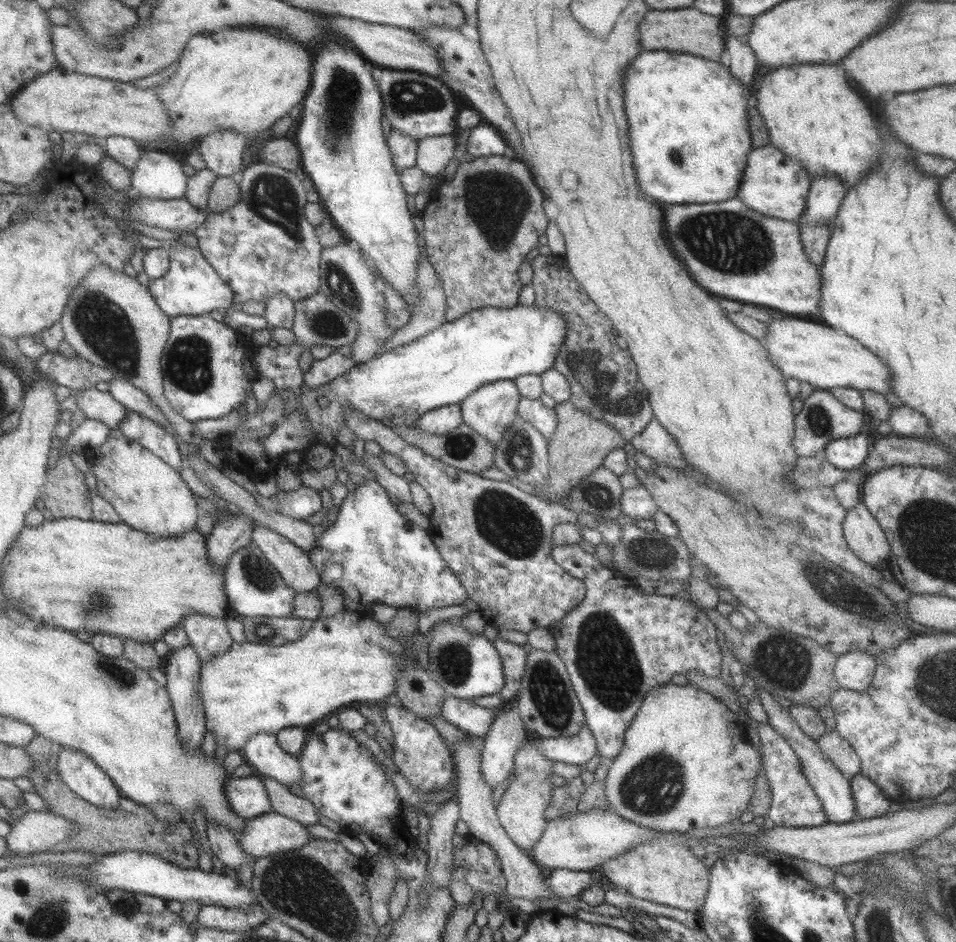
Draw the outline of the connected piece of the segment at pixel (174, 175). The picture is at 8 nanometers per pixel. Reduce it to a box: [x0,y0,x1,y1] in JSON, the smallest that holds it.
[131,149,187,200]

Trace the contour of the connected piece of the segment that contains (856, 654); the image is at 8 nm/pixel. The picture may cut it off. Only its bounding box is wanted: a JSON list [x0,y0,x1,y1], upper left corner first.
[834,649,877,691]

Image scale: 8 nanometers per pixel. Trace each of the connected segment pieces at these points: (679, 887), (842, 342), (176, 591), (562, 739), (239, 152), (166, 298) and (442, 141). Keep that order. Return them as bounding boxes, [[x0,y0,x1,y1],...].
[[602,837,710,912],[761,318,891,394],[3,517,230,643],[535,720,599,765],[199,130,247,176],[148,243,234,318],[415,135,456,187]]

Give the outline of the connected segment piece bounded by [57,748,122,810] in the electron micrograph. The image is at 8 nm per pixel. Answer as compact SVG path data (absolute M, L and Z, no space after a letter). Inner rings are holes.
M65 748L57 764L62 780L84 800L98 808L117 810L122 796L114 781L79 750Z

